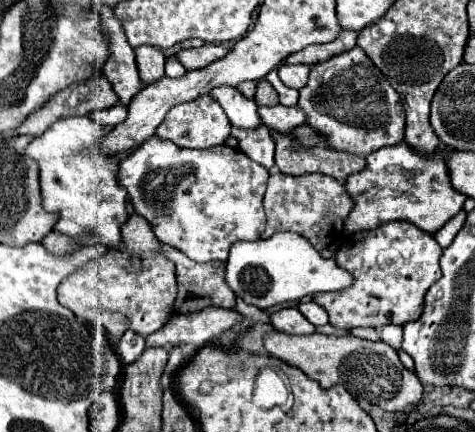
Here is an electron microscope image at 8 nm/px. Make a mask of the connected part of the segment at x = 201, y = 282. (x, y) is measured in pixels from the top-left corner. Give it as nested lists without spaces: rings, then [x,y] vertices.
[[[162,245],[162,251],[176,263],[176,279],[178,279],[178,299],[174,303],[176,313],[190,313],[190,311],[200,311],[208,305],[218,305],[218,307],[234,307],[234,293],[230,293],[230,287],[224,281],[224,267],[222,263],[194,263],[188,257],[184,257],[180,251]]]

